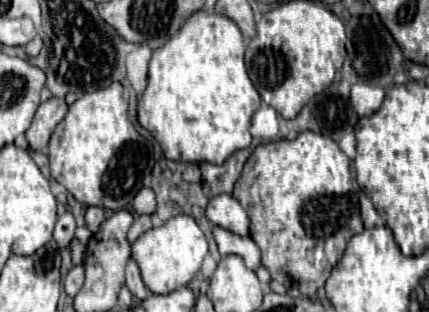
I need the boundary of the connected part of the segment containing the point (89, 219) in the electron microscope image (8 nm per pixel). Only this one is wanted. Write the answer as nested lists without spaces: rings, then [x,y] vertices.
[[[88,206],[84,218],[86,218],[86,228],[90,232],[96,232],[100,228],[100,222],[104,220],[104,210],[100,206]]]

